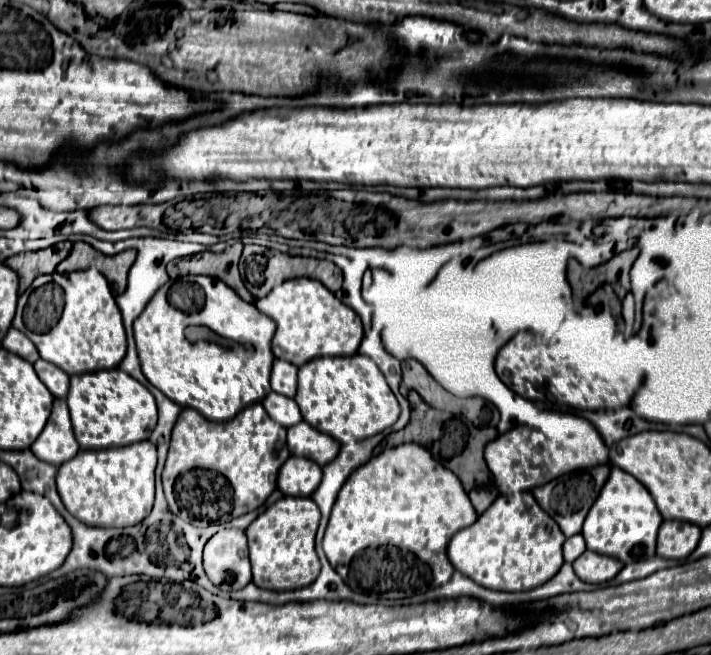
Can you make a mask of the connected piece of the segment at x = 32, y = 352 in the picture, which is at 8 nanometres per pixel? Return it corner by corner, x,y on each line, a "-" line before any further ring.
10,328
10,332
4,336
2,348
6,348
6,350
12,352
12,354
22,356
22,358
28,360
28,362
36,362
36,360
40,358
36,346
34,346
20,330
16,330
16,328

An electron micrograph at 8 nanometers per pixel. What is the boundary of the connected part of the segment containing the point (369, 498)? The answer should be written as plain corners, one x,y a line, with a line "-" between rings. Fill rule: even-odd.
402,444
370,458
342,486
324,534
324,552
332,568
360,594
408,598
446,584
454,566
446,556
450,538
478,520
458,476
440,466
426,448
-
390,556
390,590
388,590

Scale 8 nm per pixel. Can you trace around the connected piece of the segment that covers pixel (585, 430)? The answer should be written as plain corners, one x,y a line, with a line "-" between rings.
554,412
550,416
550,432
548,428
542,432
532,426
516,426
490,442
484,456
500,492
524,492
556,480
566,472
608,462
608,448
604,446
604,440
600,442
600,434
594,432
594,426
588,420
574,414

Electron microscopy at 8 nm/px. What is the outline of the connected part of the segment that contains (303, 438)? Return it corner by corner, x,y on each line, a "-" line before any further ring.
300,422
288,428
288,448
292,456
304,456
314,460
318,466
324,466
336,458
340,442
318,432
316,428
310,428
310,424

